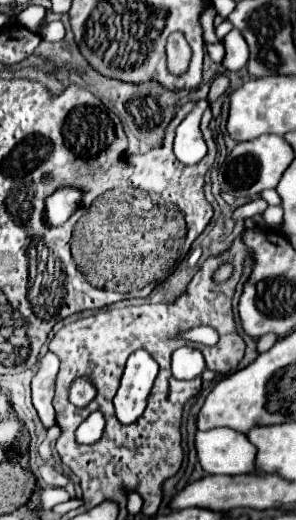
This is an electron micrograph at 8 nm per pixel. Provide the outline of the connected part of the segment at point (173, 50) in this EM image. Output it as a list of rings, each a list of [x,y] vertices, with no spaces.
[[[172,33],[168,37],[166,44],[166,53],[168,53],[168,69],[170,73],[184,73],[190,61],[190,47],[184,39],[182,33]]]

